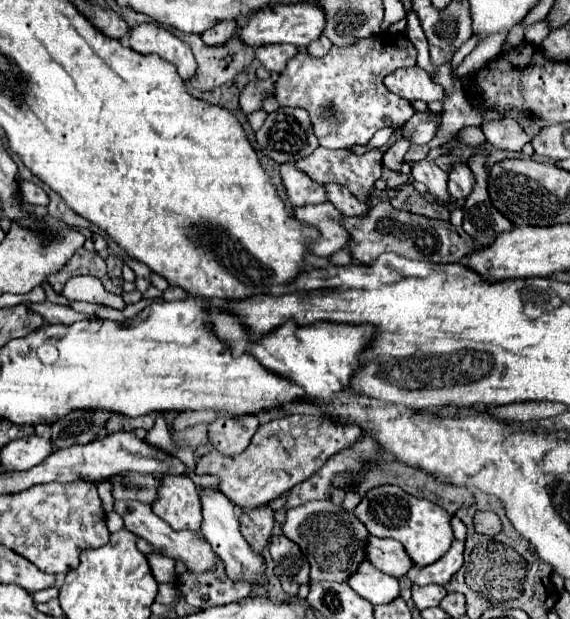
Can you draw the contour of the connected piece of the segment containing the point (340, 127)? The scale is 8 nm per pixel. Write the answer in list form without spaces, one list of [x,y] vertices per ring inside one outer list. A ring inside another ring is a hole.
[[[380,35],[360,39],[348,47],[332,47],[324,57],[298,53],[276,81],[276,99],[280,107],[302,107],[308,111],[314,135],[326,149],[348,149],[368,145],[376,131],[384,127],[402,127],[414,109],[402,97],[396,97],[382,83],[398,67],[414,67],[416,49],[404,35]]]

